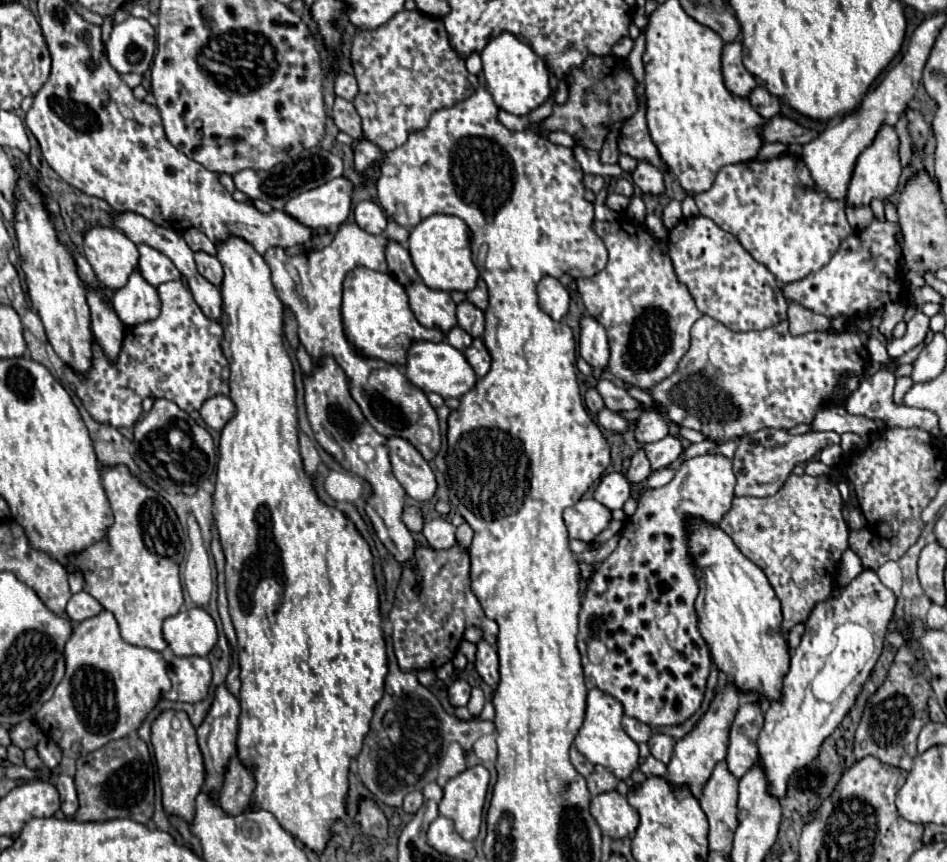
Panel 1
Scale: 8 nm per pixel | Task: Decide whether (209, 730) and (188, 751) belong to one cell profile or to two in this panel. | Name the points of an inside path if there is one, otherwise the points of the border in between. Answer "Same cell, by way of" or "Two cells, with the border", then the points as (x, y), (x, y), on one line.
Two cells, with the border (196, 728), (198, 745), (200, 751), (202, 752), (205, 765), (206, 776), (205, 785), (203, 786), (204, 789)

